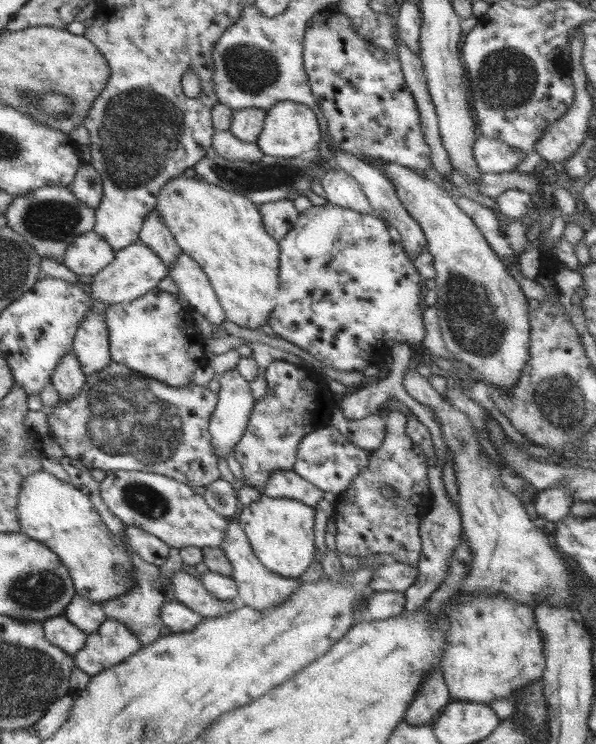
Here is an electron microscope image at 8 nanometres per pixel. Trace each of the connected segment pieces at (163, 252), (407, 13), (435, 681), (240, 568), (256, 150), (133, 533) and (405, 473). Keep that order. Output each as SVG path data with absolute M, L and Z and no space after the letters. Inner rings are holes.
M156 210L144 222L140 240L160 255L169 270L176 265L183 251L173 236L172 230L164 223L162 216Z
M400 1L398 12L397 23L400 37L412 51L420 56L421 30L423 28L421 7L413 2Z
M427 678L411 701L405 720L413 726L433 725L443 709L452 701L448 684L443 678Z
M237 517L228 518L228 532L226 532L226 538L224 538L224 544L222 544L221 548L233 565L233 578L236 579L239 586L238 600L242 604L255 610L276 608L278 604L288 600L300 588L299 579L285 578L283 575L269 570L269 567L266 567L265 563L261 562L261 559L256 555L248 534L244 531L244 527L240 525Z
M215 130L213 142L214 150L231 161L259 163L265 155L257 143L243 142L230 130Z
M126 525L126 540L132 550L154 565L163 566L169 558L169 548L172 546L141 527Z
M391 411L387 417L387 436L377 450L370 451L369 466L366 466L351 483L351 486L337 496L334 503L333 518L336 524L336 548L347 556L371 556L382 554L391 561L399 561L418 566L423 551L423 539L420 537L420 522L433 507L429 480L429 461L422 446L409 437L407 418L403 412ZM381 486L391 486L397 496L385 498Z

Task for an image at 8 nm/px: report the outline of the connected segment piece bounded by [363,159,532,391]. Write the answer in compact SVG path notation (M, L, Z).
M363 160L371 166L374 163L374 167L383 167L381 170L394 182L401 202L426 234L427 251L434 256L434 267L438 272L435 278L436 307L447 350L477 373L477 381L511 391L519 383L532 356L531 308L519 282L509 274L480 225L444 187L417 174L413 168L383 160Z

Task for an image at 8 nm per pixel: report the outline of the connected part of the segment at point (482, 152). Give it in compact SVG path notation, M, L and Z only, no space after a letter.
M483 135L477 139L473 156L483 173L515 171L515 168L525 160L525 153L522 150Z

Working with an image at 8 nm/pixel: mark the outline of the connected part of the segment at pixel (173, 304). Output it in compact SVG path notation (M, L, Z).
M159 289L150 290L133 302L109 306L104 315L110 330L112 360L125 364L131 370L151 379L165 382L171 387L180 388L191 385L195 370L201 368L201 364L203 364L201 360L205 358L206 353L203 336L195 330L196 322L191 313L191 309L187 309L179 303L176 295Z

